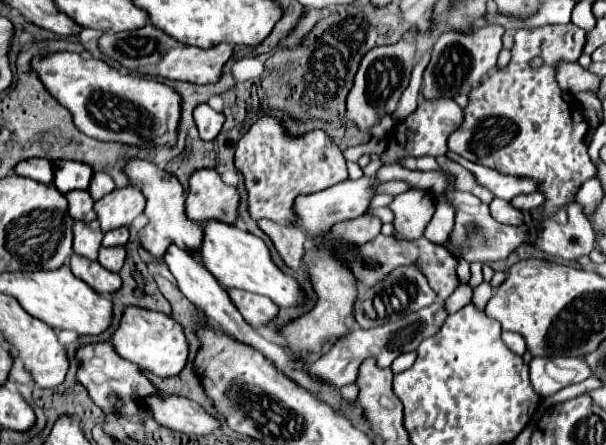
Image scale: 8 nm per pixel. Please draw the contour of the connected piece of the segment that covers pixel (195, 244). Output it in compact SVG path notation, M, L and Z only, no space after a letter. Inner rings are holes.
M132 160L126 166L126 174L130 176L130 182L140 188L140 192L146 198L146 210L144 214L150 218L150 222L140 230L140 244L144 250L148 250L154 258L162 260L164 252L168 250L170 244L176 244L178 248L188 248L190 252L200 250L202 244L202 226L200 224L192 224L184 212L184 186L178 182L178 178L158 166L154 166L152 162L146 160Z

